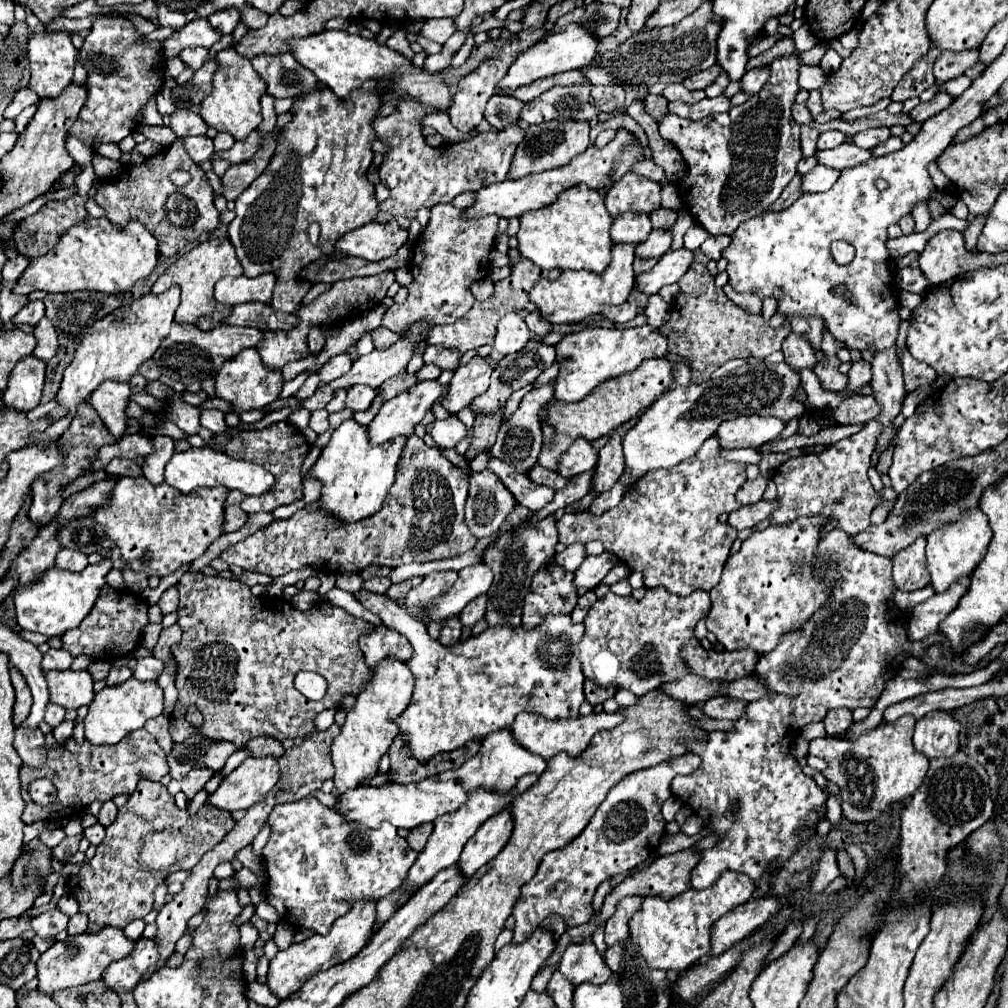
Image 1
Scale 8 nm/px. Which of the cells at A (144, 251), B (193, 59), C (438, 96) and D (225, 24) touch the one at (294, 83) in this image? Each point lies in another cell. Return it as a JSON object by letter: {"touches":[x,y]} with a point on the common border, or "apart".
{"A":"apart","B":"apart","C":{"touches":[305,67]},"D":"apart"}

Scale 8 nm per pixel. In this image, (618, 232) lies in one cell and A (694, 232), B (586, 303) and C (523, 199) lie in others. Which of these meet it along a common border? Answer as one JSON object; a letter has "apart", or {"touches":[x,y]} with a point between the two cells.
{"A":"apart","B":{"touches":[625,243]},"C":"apart"}

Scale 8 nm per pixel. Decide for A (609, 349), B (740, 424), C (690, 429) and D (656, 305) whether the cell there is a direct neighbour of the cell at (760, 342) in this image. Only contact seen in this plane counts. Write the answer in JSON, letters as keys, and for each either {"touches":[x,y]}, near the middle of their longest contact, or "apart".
{"A":{"touches":[666,337]},"B":"apart","C":{"touches":[701,382]},"D":{"touches":[668,317]}}

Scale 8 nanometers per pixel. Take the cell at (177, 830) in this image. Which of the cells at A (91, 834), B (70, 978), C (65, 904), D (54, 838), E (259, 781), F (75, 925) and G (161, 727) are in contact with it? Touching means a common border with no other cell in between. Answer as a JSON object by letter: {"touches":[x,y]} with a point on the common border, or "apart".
{"A":{"touches":[103,839]},"B":{"touches":[104,926]},"C":{"touches":[76,899]},"D":"apart","E":{"touches":[217,807]},"F":{"touches":[87,918]},"G":"apart"}

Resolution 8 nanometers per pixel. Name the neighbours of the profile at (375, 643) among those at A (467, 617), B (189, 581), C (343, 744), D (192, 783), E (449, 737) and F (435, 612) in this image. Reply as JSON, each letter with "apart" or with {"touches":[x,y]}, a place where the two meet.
{"A":"apart","B":{"touches":[362,650]},"C":{"touches":[392,657]},"D":"apart","E":{"touches":[405,636]},"F":"apart"}

